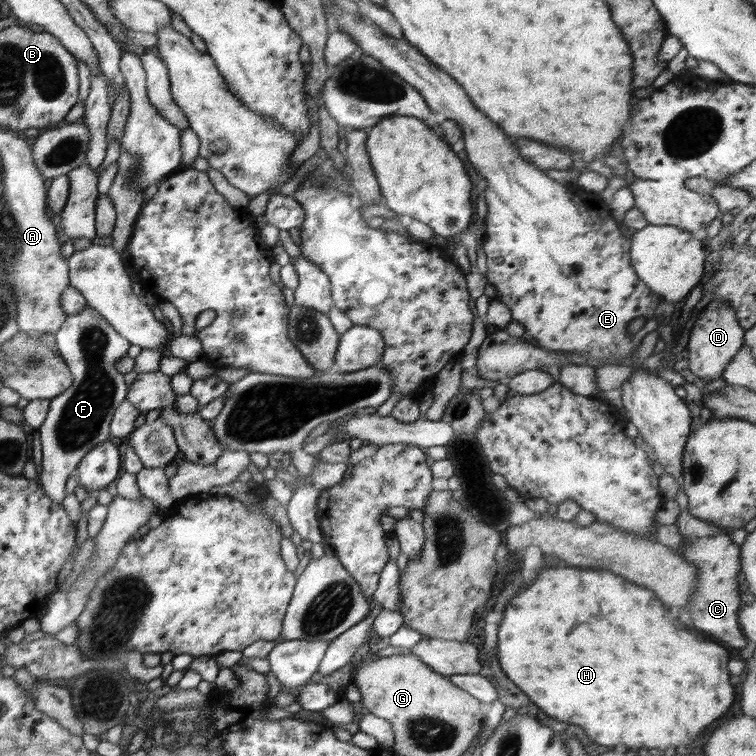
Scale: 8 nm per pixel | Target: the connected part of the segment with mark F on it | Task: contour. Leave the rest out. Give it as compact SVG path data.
M88 304L82 311L69 314L54 337L64 362L70 367L74 382L68 391L51 400L47 418L37 429L40 431L43 454L42 473L36 479L44 494L52 502L61 504L67 495L65 486L68 477L75 476L80 462L93 449L108 441L113 415L125 401L128 391L124 374L114 368L114 363L128 354L131 344Z

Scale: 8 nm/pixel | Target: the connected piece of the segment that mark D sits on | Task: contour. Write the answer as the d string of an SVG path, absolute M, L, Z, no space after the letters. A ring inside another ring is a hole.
M718 300L711 301L698 315L687 343L690 372L699 379L710 381L723 377L726 364L744 345L745 330L738 324L734 310Z

